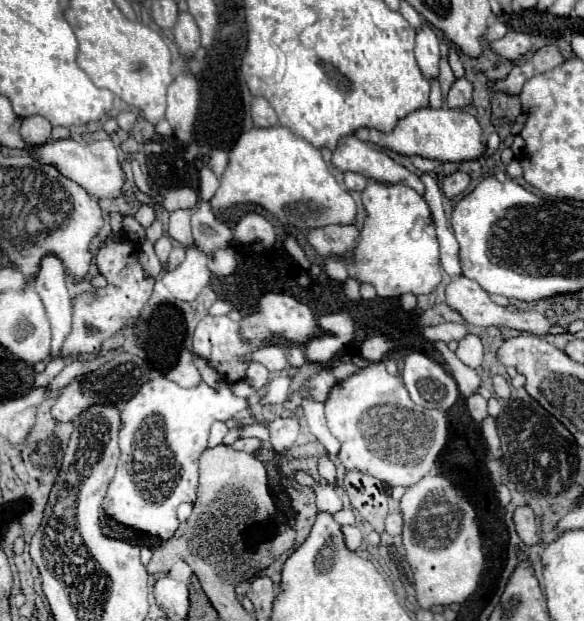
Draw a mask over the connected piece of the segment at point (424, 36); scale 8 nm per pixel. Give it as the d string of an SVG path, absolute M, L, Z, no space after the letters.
M424 24L418 32L416 32L416 60L420 70L424 72L424 76L428 80L438 76L438 60L440 60L440 48L438 48L438 36L434 32L432 26Z

